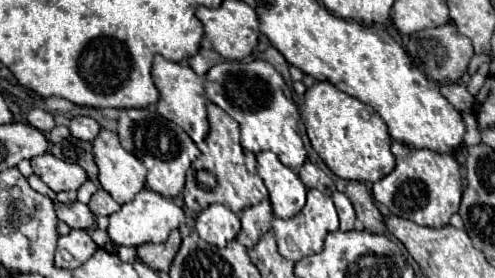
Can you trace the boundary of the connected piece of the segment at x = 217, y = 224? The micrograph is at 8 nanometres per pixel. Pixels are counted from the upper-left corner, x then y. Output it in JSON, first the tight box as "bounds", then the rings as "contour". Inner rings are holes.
{"bounds":[198,204,240,248],"contour":[[[210,204],[198,216],[198,234],[202,240],[222,248],[240,232],[240,218],[224,204]]]}

